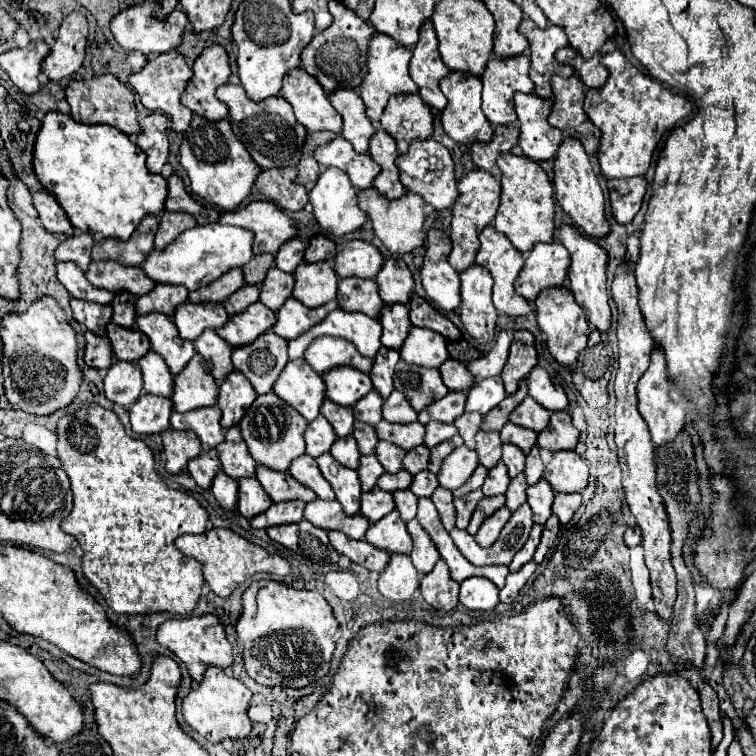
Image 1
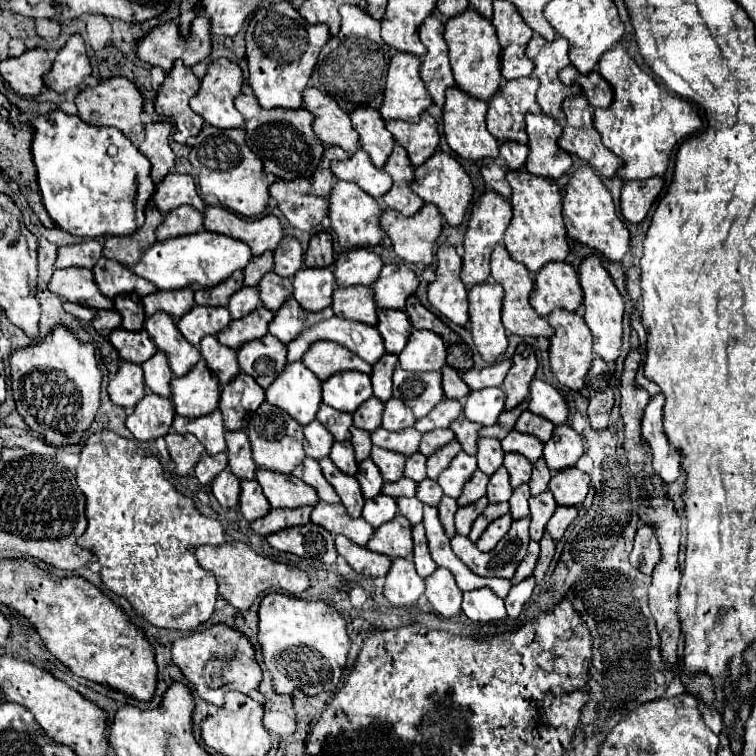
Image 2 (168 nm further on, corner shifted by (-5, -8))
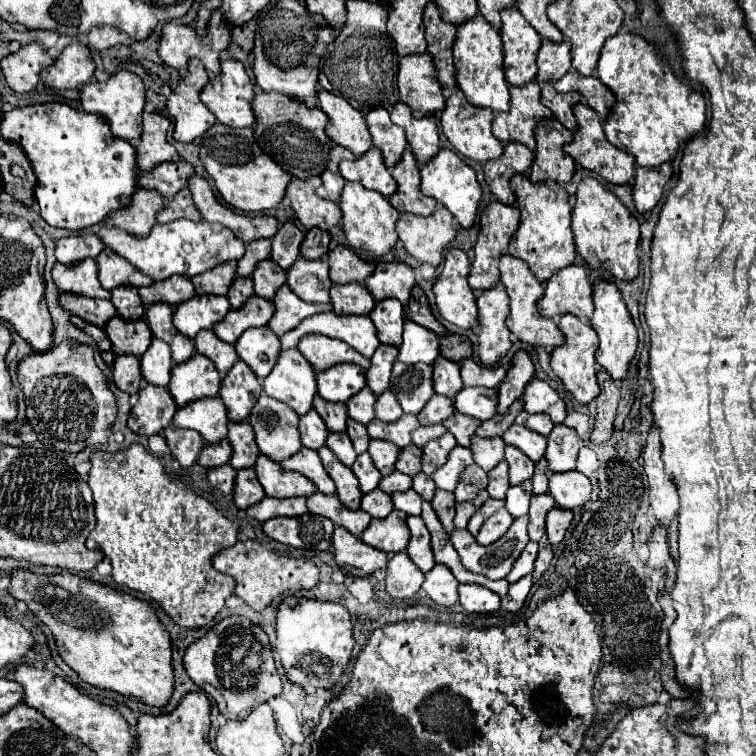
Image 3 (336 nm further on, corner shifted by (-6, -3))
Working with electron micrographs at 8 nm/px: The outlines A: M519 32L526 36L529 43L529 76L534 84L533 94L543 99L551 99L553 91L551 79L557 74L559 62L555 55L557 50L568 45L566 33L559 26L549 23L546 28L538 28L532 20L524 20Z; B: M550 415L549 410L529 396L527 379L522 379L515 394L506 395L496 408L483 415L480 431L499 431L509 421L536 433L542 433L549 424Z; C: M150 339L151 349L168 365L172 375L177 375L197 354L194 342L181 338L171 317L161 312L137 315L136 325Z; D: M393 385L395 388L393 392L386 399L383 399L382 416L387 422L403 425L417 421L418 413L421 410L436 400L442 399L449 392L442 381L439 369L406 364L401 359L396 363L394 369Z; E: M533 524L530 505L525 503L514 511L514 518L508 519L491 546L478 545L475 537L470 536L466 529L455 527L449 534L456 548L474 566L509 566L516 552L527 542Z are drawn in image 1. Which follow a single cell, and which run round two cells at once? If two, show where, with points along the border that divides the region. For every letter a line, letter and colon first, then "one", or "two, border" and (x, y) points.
A: one
B: two, border (528, 394), (509, 414), (509, 420)
C: one
D: two, border (395, 389), (405, 397), (409, 405), (417, 413)
E: one

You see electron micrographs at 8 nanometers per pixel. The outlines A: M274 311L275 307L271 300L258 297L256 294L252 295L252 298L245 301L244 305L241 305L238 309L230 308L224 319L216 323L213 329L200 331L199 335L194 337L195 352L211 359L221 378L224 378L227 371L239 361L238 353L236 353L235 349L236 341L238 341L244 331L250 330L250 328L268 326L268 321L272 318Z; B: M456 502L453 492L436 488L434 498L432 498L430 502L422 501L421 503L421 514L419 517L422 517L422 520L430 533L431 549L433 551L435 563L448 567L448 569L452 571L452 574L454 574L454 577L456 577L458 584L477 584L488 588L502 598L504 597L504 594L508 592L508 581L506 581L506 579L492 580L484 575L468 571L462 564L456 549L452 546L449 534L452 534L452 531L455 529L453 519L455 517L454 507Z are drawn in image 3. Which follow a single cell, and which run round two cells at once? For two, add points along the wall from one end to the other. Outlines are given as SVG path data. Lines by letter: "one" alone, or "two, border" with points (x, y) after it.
A: two, border (213, 329), (213, 332), (218, 337), (234, 345)
B: two, border (429, 502), (441, 526), (448, 534)

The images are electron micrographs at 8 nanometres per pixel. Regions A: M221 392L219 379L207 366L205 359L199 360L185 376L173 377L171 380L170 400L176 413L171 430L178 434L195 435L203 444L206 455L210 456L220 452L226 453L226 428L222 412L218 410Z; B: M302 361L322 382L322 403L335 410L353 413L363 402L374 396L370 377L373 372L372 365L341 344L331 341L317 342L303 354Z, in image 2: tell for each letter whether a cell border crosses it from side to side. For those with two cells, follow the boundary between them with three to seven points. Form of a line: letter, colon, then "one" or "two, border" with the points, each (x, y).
A: two, border (217, 409), (197, 418), (176, 415)
B: two, border (369, 375), (358, 370), (338, 371), (330, 375), (322, 383)

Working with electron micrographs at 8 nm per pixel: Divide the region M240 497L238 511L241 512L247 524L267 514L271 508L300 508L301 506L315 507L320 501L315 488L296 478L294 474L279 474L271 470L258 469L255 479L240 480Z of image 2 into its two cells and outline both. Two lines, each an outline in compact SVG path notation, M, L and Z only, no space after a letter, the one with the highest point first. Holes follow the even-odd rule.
M258 469L255 479L272 508L315 507L320 501L315 488L305 484L292 473L279 474L271 470Z
M256 479L240 480L240 490L237 509L241 512L247 524L252 520L263 517L271 510L272 507Z

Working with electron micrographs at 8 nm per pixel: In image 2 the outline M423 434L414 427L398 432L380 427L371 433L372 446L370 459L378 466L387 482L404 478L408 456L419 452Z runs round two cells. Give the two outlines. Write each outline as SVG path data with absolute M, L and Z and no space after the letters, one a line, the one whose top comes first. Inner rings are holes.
M380 427L371 433L371 440L374 446L385 448L403 454L408 457L419 452L419 445L423 434L414 427L398 432L385 430Z
M372 446L370 459L378 466L381 475L387 482L396 482L404 478L407 457L403 454Z

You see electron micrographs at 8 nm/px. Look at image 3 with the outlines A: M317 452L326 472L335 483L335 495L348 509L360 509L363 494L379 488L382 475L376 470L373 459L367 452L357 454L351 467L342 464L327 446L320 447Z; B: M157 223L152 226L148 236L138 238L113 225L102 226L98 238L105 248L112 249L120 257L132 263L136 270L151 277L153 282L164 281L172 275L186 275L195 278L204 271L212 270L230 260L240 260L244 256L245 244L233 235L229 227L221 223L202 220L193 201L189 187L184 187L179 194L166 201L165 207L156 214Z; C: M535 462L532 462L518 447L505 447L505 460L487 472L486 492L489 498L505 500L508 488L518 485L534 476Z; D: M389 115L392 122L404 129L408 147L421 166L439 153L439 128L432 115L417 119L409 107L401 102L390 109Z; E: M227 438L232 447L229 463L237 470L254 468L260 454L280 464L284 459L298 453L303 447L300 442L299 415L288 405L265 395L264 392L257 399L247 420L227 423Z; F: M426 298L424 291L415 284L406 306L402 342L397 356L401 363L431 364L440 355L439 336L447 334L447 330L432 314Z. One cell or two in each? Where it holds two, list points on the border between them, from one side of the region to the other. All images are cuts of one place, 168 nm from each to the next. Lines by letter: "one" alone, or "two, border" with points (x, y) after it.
A: two, border (351, 467), (351, 471), (356, 477), (362, 494)
B: two, border (201, 220), (189, 220), (182, 217), (169, 222), (157, 222)
C: two, border (504, 460), (508, 465), (508, 480), (511, 485)
D: one
E: two, border (247, 419), (252, 427), (254, 440), (260, 453)
F: two, border (406, 318), (417, 322), (438, 336)

